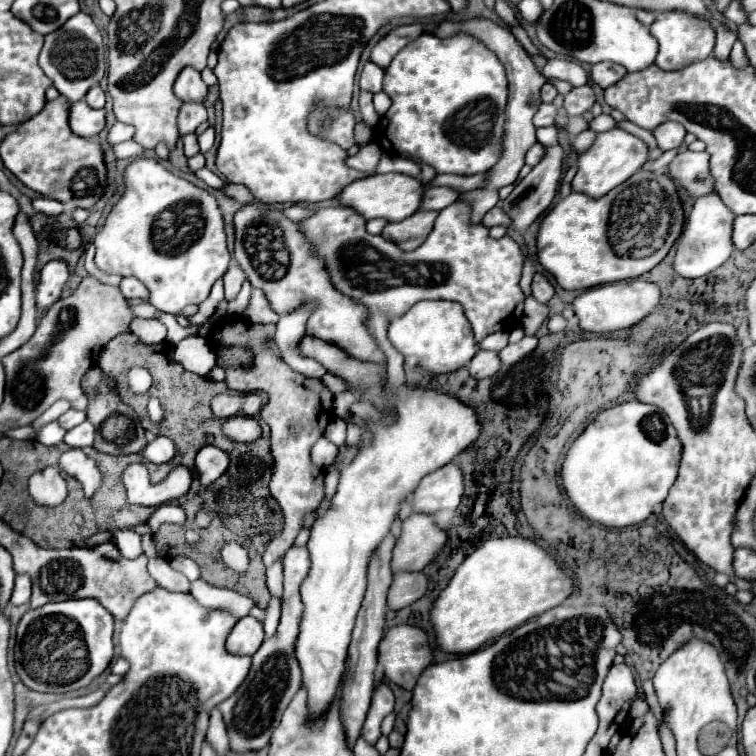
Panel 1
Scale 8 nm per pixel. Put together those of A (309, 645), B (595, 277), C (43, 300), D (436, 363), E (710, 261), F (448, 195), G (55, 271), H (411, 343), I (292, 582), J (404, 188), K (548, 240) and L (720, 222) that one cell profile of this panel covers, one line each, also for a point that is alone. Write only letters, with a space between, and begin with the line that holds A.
A
B K
C G
D H
E L
F
I
J

